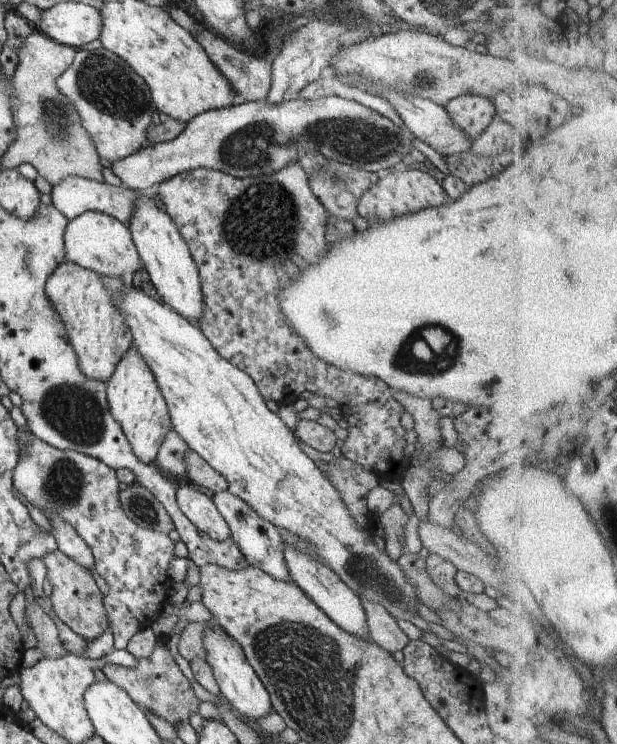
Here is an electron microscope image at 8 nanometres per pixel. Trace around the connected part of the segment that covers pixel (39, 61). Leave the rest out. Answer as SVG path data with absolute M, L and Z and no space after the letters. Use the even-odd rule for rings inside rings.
M38 30L24 38L22 48L18 50L18 64L11 78L12 114L14 114L14 124L16 124L16 140L1 157L2 171L4 169L17 169L20 164L27 162L32 164L36 168L37 174L46 178L51 186L56 186L66 176L78 176L88 178L88 180L96 180L96 182L104 182L103 167L100 164L96 147L92 144L88 132L82 128L80 116L78 116L74 104L70 104L70 100L64 98L62 92L58 92L58 88L56 88L57 78L64 74L74 62L76 53L74 47L64 46L64 44L48 38L46 34L40 33Z

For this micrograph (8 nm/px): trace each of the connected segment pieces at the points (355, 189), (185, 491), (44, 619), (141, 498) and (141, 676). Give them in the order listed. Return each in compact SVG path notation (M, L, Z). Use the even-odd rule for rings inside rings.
M338 160L327 161L318 172L312 174L312 177L308 176L308 184L311 185L312 192L322 201L325 209L334 217L348 220L356 218L359 214L357 206L362 194L370 190L378 180L378 174L358 169L350 164L340 164Z
M186 483L180 484L176 489L176 500L180 510L200 532L206 532L210 538L218 542L231 538L230 527L216 510L212 498Z
M34 600L26 603L26 616L30 618L31 628L36 635L36 648L45 658L58 658L64 656L67 650L58 638L58 628L44 609Z
M138 482L120 491L119 499L126 516L140 528L162 532L162 534L168 534L175 528L172 518L164 510L160 501Z
M167 637L158 639L150 658L139 658L136 668L124 668L114 663L106 664L101 670L110 682L122 687L143 711L154 712L156 716L168 720L173 727L180 722L188 722L190 714L198 712L201 700L196 697L190 681L174 661Z

